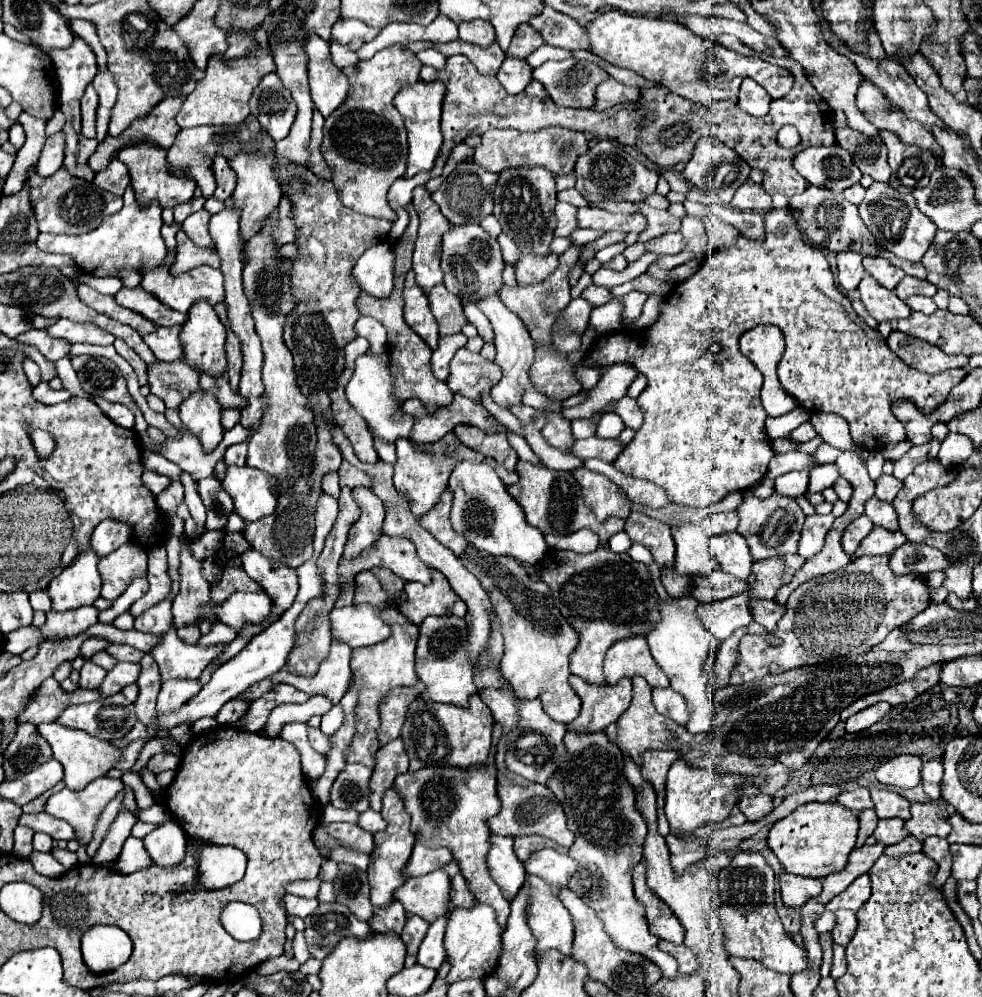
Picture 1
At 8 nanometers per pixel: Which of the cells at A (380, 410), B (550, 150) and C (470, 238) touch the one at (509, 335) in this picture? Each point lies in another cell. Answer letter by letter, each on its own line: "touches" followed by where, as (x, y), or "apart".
A: apart
B: apart
C: touches (484, 296)

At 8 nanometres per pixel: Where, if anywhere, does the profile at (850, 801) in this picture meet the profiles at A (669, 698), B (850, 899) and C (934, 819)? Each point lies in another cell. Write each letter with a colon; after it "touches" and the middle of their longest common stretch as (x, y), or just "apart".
A: apart
B: apart
C: apart

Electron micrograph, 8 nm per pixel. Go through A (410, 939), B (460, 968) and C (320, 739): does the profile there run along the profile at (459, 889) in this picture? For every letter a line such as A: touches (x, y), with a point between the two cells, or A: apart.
A: apart
B: touches (464, 906)
C: apart

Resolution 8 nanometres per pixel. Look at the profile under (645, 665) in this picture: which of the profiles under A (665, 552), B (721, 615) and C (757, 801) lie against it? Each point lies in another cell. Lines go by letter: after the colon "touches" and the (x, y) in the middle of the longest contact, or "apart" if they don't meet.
A: apart
B: apart
C: apart

